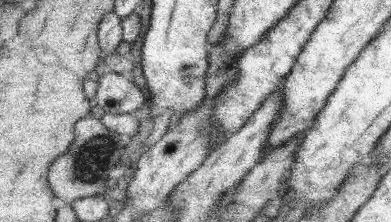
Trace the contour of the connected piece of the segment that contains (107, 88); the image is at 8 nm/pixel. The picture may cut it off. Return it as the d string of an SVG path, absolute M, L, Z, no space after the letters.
M106 71L100 79L96 80L98 83L98 89L95 100L105 113L135 114L136 111L145 104L145 100L147 100L147 98L149 100L149 92L147 92L148 97L145 96L146 92L141 91L139 86L135 86L135 84L133 84L133 80L131 80L128 75L119 75L119 73L115 71Z

